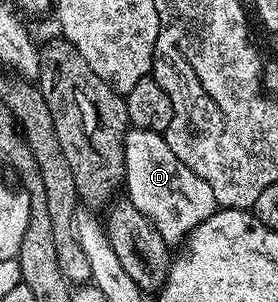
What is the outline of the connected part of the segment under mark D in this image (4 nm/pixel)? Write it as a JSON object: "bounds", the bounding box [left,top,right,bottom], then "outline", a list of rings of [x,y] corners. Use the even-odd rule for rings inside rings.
{"bounds":[123,130,217,245],"outline":[[[128,130],[123,142],[123,160],[125,161],[123,182],[125,192],[127,191],[126,198],[157,227],[157,232],[161,233],[161,237],[168,245],[182,244],[185,236],[194,231],[195,226],[202,219],[209,218],[217,210],[213,189],[209,189],[209,185],[205,185],[205,181],[201,181],[201,177],[197,177],[197,173],[193,173],[193,169],[189,169],[189,165],[185,165],[179,160],[177,153],[173,153],[173,149],[169,149],[166,138],[160,132]]]}

